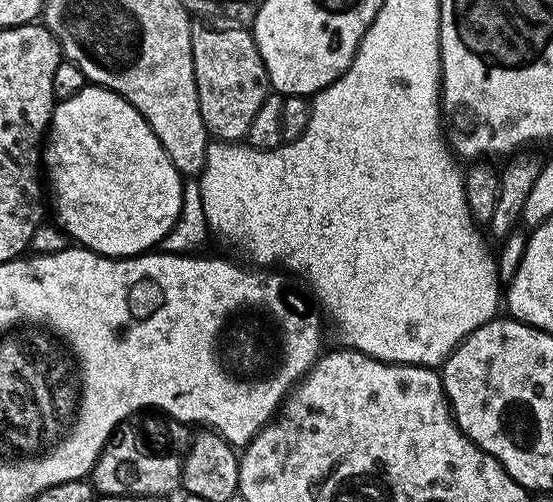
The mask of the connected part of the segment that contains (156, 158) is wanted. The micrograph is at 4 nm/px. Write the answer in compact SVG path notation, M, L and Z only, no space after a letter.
M86 86L79 90L71 98L60 101L53 109L51 127L47 132L47 143L43 148L43 168L47 173L47 180L53 183L53 192L57 195L57 220L66 237L74 236L76 243L83 248L89 248L92 252L99 253L100 256L112 256L114 258L124 258L126 256L139 256L150 250L156 249L162 240L176 224L180 218L182 206L182 185L183 177L178 172L177 167L171 162L167 150L159 142L159 138L151 130L151 126L119 94L115 94L106 88L96 86Z

